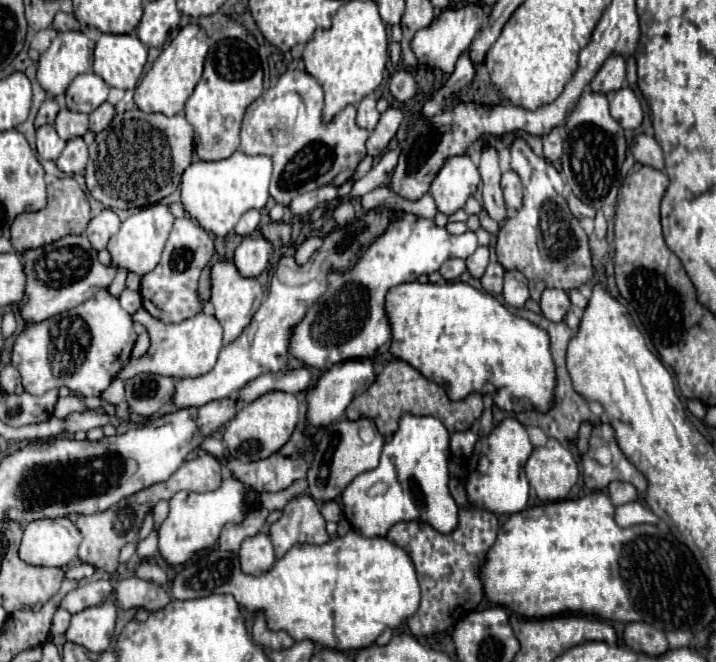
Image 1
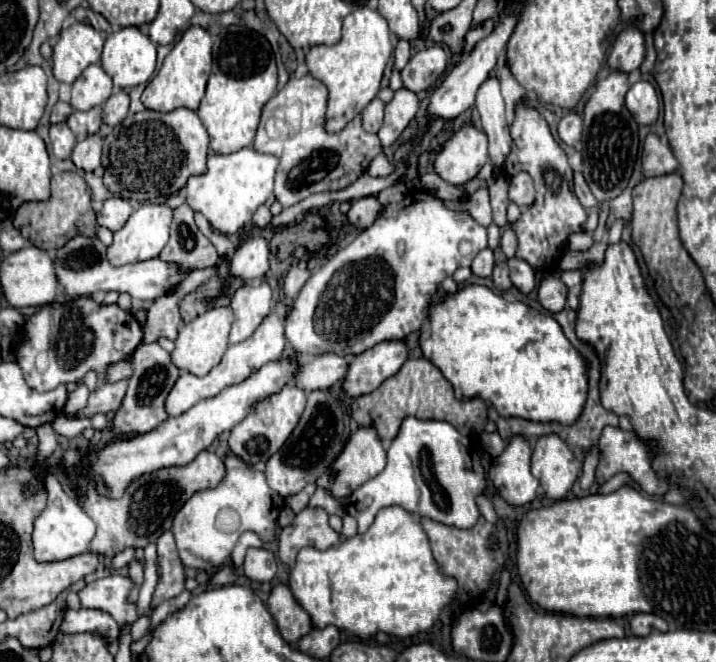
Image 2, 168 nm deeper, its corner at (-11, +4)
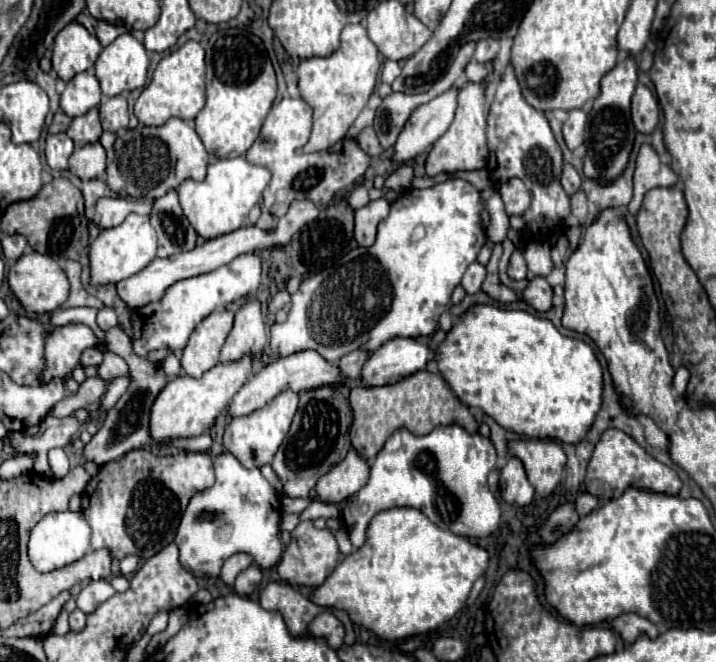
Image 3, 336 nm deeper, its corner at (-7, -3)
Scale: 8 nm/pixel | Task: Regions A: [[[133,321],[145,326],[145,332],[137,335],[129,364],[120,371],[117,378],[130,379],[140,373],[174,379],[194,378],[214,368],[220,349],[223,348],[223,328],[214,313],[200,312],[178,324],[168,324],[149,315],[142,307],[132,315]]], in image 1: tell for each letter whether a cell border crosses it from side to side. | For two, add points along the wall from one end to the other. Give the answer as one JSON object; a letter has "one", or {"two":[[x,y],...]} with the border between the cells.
{"A":{"two":[[146,330],[149,337],[148,348],[138,358],[131,359]]}}

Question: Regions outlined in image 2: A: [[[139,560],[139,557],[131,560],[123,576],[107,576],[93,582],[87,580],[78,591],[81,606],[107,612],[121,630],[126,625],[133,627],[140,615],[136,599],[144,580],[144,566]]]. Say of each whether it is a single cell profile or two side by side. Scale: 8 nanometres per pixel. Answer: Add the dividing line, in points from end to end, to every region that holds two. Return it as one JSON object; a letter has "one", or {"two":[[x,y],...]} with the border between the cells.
{"A":{"two":[[126,573],[134,582],[129,598],[135,603]]}}

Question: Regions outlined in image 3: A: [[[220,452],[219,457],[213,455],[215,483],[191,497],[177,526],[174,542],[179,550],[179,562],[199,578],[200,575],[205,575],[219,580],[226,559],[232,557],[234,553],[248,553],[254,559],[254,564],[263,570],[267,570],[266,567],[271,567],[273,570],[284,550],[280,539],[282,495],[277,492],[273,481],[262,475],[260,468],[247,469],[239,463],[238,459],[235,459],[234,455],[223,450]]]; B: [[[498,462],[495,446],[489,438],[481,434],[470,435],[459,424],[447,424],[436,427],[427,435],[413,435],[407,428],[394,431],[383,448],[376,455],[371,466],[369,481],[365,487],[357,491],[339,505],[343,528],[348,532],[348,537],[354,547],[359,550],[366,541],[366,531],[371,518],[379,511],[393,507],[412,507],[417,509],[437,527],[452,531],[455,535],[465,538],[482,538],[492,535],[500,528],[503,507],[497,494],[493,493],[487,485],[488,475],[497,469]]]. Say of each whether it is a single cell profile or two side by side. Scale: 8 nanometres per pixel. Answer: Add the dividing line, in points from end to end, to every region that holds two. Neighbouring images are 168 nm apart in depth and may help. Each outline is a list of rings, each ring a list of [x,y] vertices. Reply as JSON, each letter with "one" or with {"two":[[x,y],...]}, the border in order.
{"A":"one","B":"one"}

